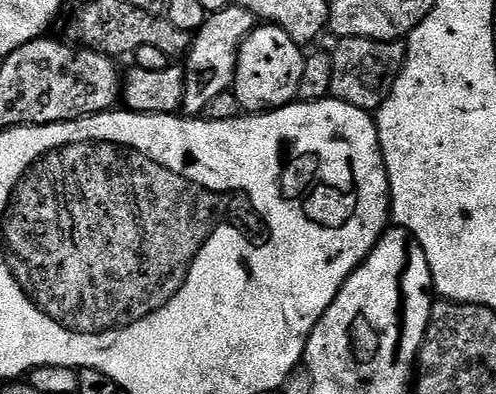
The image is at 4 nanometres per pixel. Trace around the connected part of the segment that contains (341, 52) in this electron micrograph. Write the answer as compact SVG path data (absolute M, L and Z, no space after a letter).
M341 37L335 42L336 50L331 50L332 70L330 71L331 96L342 103L350 103L350 107L358 107L375 111L379 109L383 101L390 95L390 91L396 82L396 76L400 74L404 66L406 45L403 40L375 41L365 37Z

